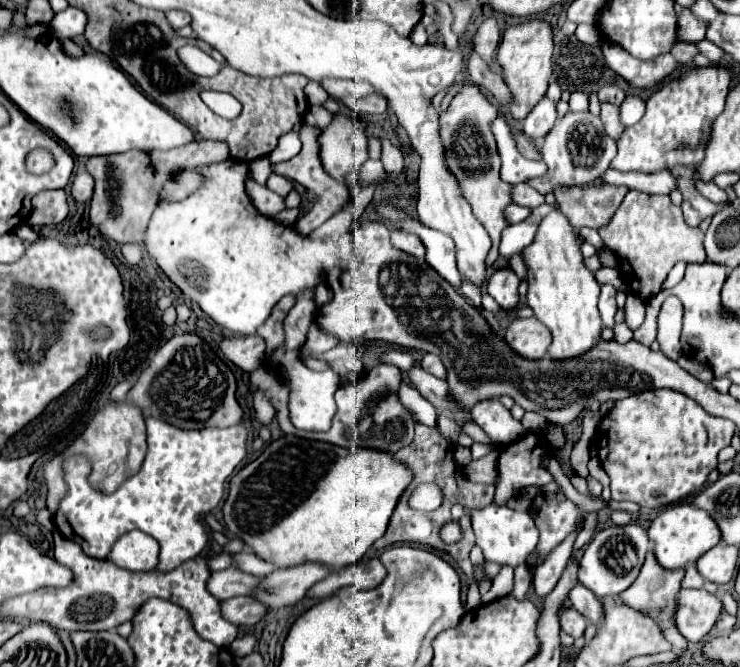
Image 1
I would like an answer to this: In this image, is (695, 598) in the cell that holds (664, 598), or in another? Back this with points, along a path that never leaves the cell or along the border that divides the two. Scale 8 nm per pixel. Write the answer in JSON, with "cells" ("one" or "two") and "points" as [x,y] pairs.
{"cells":"two","points":[[682,588],[678,594],[678,602],[676,602],[676,626],[679,630],[679,633],[681,633],[681,635],[685,637],[690,646]]}

